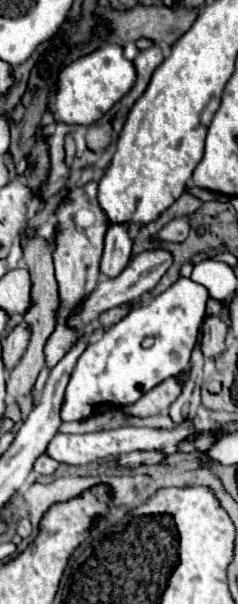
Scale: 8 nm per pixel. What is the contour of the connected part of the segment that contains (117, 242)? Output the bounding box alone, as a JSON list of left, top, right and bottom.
[101,228,131,278]

